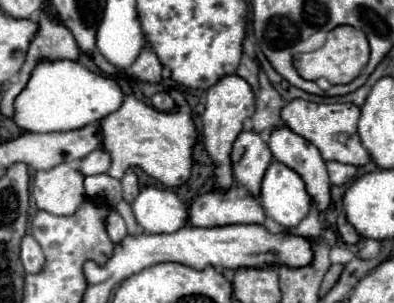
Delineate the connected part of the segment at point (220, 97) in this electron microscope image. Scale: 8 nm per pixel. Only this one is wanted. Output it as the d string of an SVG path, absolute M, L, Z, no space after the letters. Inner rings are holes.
M229 74L219 78L209 90L207 90L207 100L205 100L205 112L201 116L203 122L203 142L205 148L211 156L211 160L215 162L215 188L223 190L229 188L233 184L233 170L231 170L231 146L235 142L235 138L239 136L239 132L243 130L243 120L247 116L253 116L255 112L255 94L251 90L251 86L237 74Z

